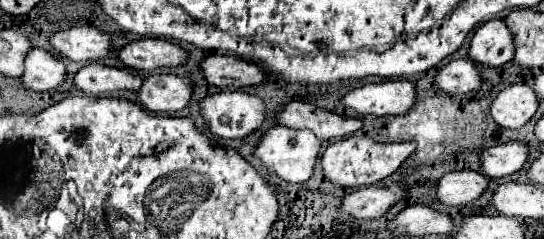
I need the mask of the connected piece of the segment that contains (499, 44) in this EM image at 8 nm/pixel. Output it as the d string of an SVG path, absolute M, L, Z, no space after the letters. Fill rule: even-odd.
M501 19L483 23L467 49L467 57L481 67L499 67L513 59L513 35Z

